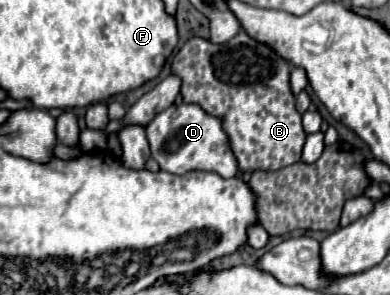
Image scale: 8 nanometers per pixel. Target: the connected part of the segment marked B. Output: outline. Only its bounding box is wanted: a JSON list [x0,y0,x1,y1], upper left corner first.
[173,31,307,171]

